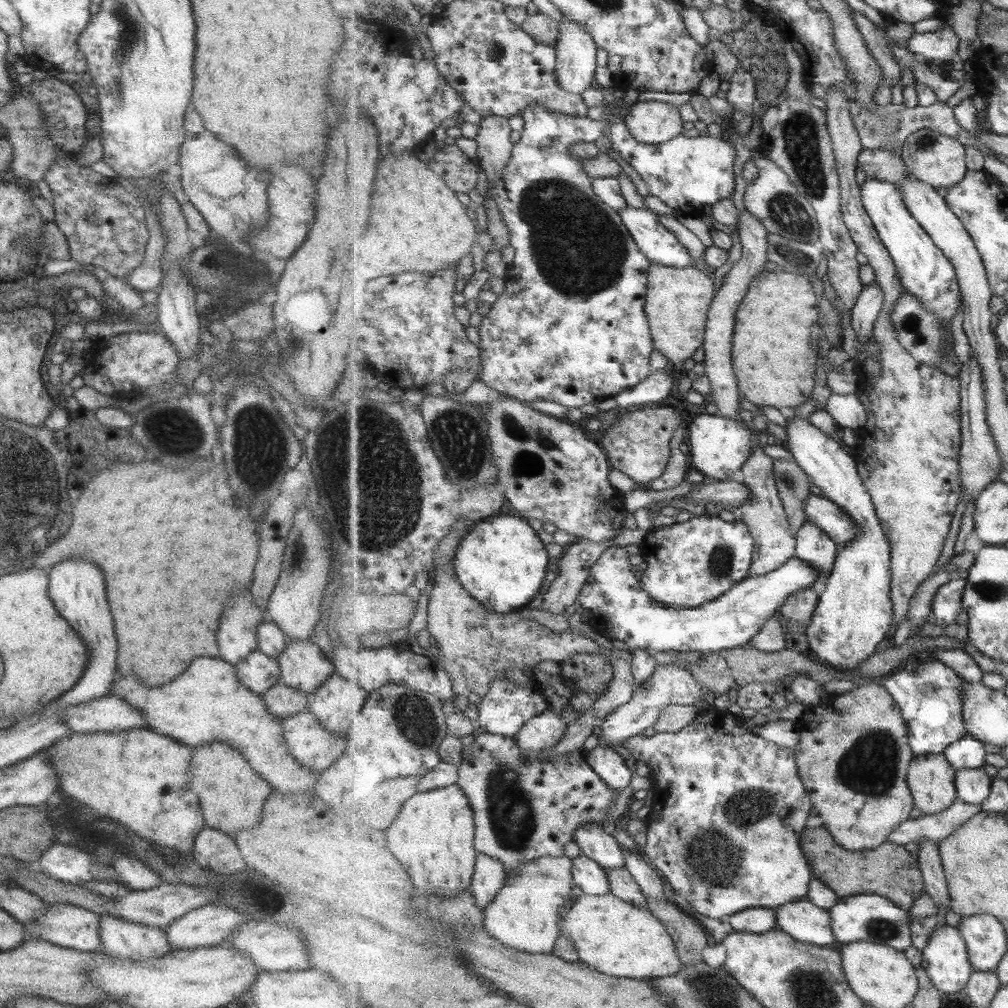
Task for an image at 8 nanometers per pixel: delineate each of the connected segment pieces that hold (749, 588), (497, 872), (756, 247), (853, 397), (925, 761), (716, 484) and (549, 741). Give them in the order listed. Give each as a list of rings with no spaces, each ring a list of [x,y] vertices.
[[[613,546],[606,551],[601,559],[593,565],[592,574],[589,575],[588,584],[579,596],[579,605],[584,611],[591,613],[590,625],[593,630],[609,639],[621,650],[637,650],[647,648],[658,652],[693,652],[702,654],[715,654],[727,649],[737,648],[751,644],[753,637],[761,631],[761,627],[774,617],[775,612],[781,610],[795,592],[806,590],[807,588],[821,587],[819,572],[803,560],[796,556],[785,565],[777,568],[776,571],[757,575],[743,580],[740,584],[735,584],[729,592],[723,594],[711,602],[699,607],[677,607],[661,603],[648,596],[644,590],[641,580],[635,576],[635,568],[631,566],[629,554],[625,548]]]
[[[477,852],[475,874],[470,888],[483,911],[485,906],[489,906],[497,898],[499,890],[505,886],[507,876],[505,864],[499,858]]]
[[[745,208],[745,212],[740,214],[737,229],[739,229],[739,237],[741,237],[741,244],[743,245],[743,257],[733,265],[731,272],[725,275],[725,283],[716,293],[713,304],[709,309],[708,322],[706,325],[706,336],[704,340],[704,366],[705,373],[711,380],[712,401],[718,408],[718,414],[725,416],[725,418],[733,418],[747,424],[743,418],[739,416],[741,410],[741,391],[739,390],[739,383],[737,383],[737,376],[733,370],[733,332],[735,332],[735,316],[741,302],[745,300],[749,286],[753,279],[759,275],[759,272],[764,272],[765,264],[769,262],[767,256],[767,234],[770,232],[767,227],[757,216],[751,214],[751,210]]]
[[[856,393],[837,396],[831,394],[825,409],[839,426],[851,428],[856,433],[866,425],[869,415],[869,412],[865,410],[865,404]]]
[[[944,753],[915,756],[908,772],[914,806],[925,815],[951,807],[958,800],[956,774]]]
[[[706,477],[696,485],[691,495],[683,496],[683,502],[702,502],[703,504],[719,502],[739,508],[753,499],[749,486],[744,484],[739,477],[727,481]]]
[[[549,708],[527,720],[515,739],[525,755],[537,755],[561,743],[567,729],[564,718]]]

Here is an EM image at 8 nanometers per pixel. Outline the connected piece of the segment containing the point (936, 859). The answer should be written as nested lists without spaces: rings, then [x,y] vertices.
[[[921,840],[917,856],[926,884],[926,893],[945,911],[952,910],[949,883],[944,871],[939,845],[931,840]]]

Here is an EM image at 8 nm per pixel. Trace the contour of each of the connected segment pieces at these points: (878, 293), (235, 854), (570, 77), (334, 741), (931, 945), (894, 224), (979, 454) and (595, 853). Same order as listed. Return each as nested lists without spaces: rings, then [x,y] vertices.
[[[875,279],[865,286],[857,304],[852,308],[851,326],[856,333],[857,352],[858,344],[867,344],[871,334],[874,334],[874,325],[881,315],[883,301],[885,301],[883,288]]]
[[[203,827],[195,836],[193,857],[199,867],[217,874],[231,875],[247,868],[234,838],[209,827]]]
[[[565,17],[556,45],[558,80],[565,91],[583,94],[595,86],[600,50],[583,23]]]
[[[307,709],[301,710],[293,716],[288,716],[285,719],[281,719],[281,726],[283,726],[283,740],[285,740],[285,746],[287,746],[287,752],[303,766],[307,768],[309,772],[326,772],[326,768],[331,764],[339,764],[339,756],[341,758],[347,758],[347,752],[343,750],[349,750],[349,746],[345,742],[344,736],[337,736],[329,730],[325,730],[317,720],[315,716],[311,714]]]
[[[945,923],[934,928],[922,953],[922,967],[939,990],[953,995],[965,990],[975,970],[958,927]]]
[[[867,178],[861,188],[863,204],[876,226],[879,237],[881,237],[881,240],[892,254],[904,290],[907,290],[913,296],[917,296],[923,302],[923,306],[925,306],[927,312],[933,312],[935,316],[939,316],[938,320],[949,331],[949,335],[945,335],[945,340],[949,340],[951,338],[951,320],[959,312],[962,299],[955,266],[953,266],[952,261],[943,250],[935,244],[932,236],[921,226],[921,223],[913,216],[912,212],[909,212],[908,205],[905,204],[905,196],[899,191],[896,184]]]
[[[970,353],[970,358],[961,364],[960,380],[962,384],[962,422],[963,443],[961,443],[961,482],[966,503],[976,501],[978,496],[993,482],[1001,472],[1003,457],[997,451],[997,443],[993,439],[989,419],[987,419],[987,397],[985,397],[985,381],[983,381],[983,367],[977,357]]]
[[[599,823],[583,824],[577,826],[574,838],[581,853],[604,869],[625,868],[625,851],[607,827]]]

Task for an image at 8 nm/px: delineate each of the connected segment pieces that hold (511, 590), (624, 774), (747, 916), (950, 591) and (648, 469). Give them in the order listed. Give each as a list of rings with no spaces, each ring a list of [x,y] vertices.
[[[499,516],[478,523],[463,536],[454,564],[457,580],[473,598],[491,612],[505,614],[518,612],[537,596],[551,559],[538,531],[526,518]]]
[[[597,745],[586,753],[589,766],[609,784],[613,790],[625,790],[631,784],[633,771],[627,768],[625,758],[622,758],[615,750]]]
[[[755,908],[738,912],[726,919],[733,930],[758,935],[779,928],[776,909]]]
[[[959,578],[943,584],[933,602],[935,623],[941,626],[953,624],[963,612],[963,596],[966,590],[966,579]]]
[[[673,407],[637,409],[619,423],[610,424],[603,434],[602,447],[606,450],[612,468],[627,474],[635,483],[651,484],[651,481],[665,474],[672,459],[672,441],[675,430],[683,424],[683,418]]]

